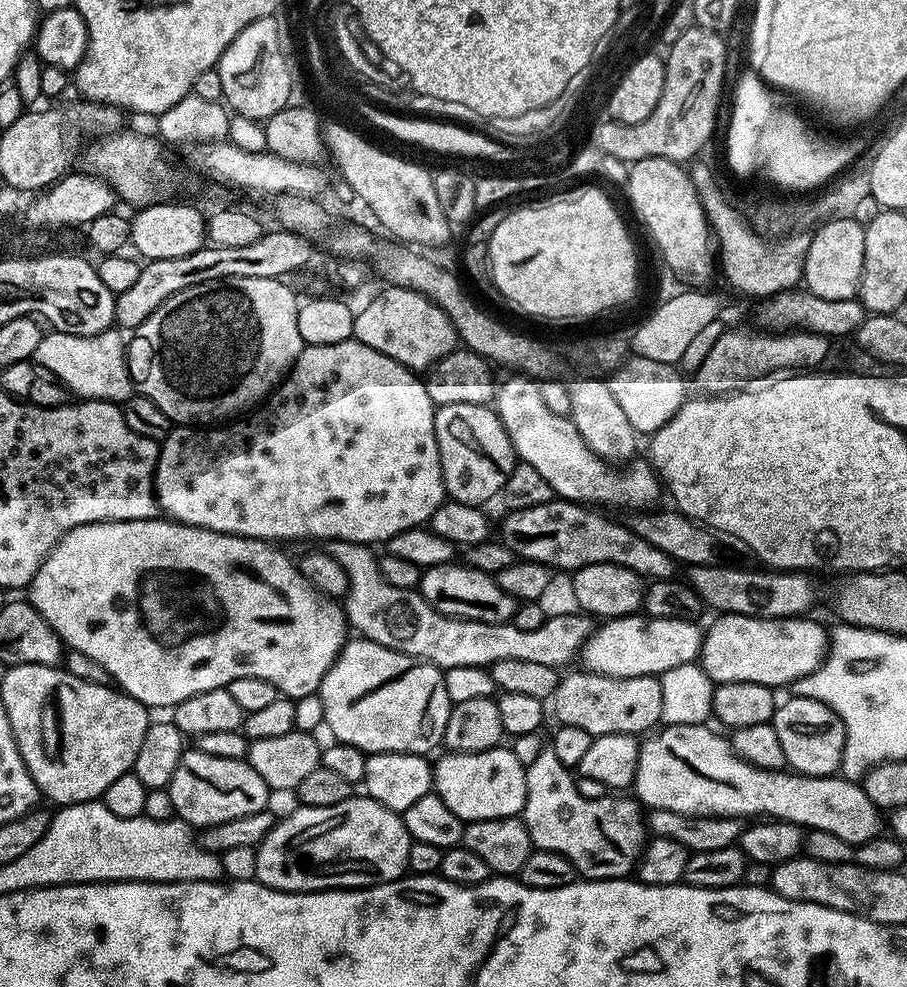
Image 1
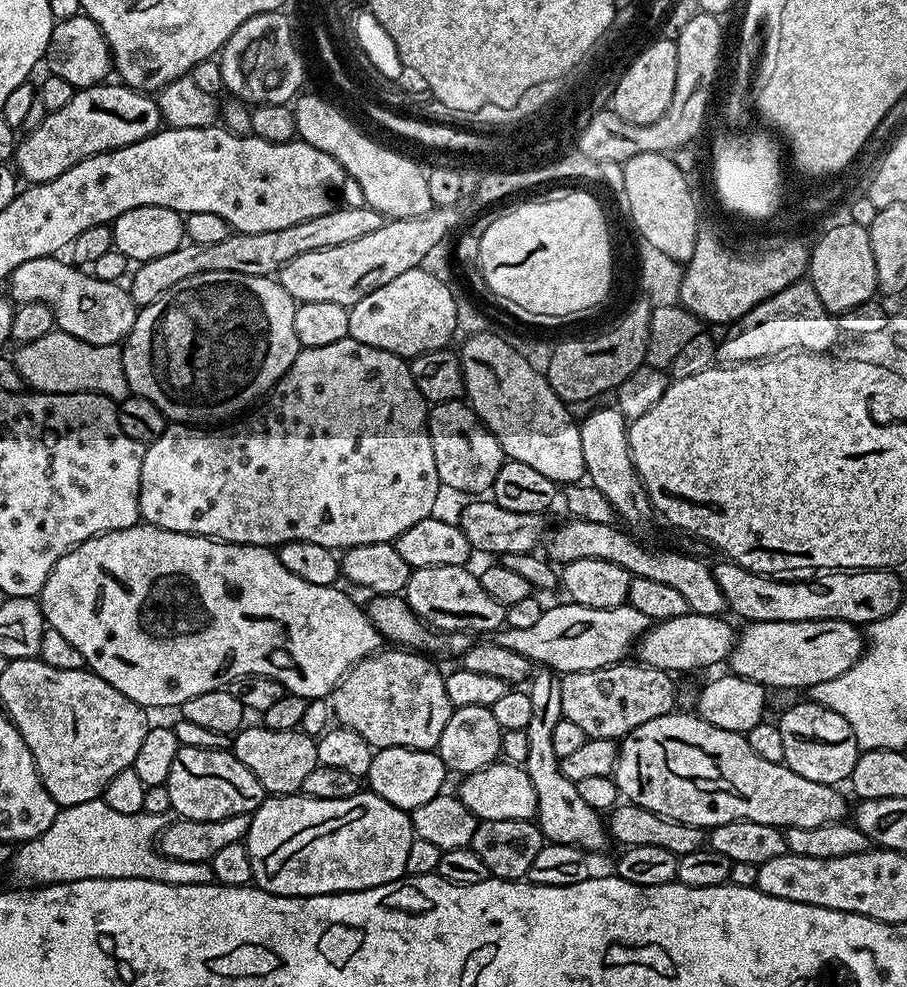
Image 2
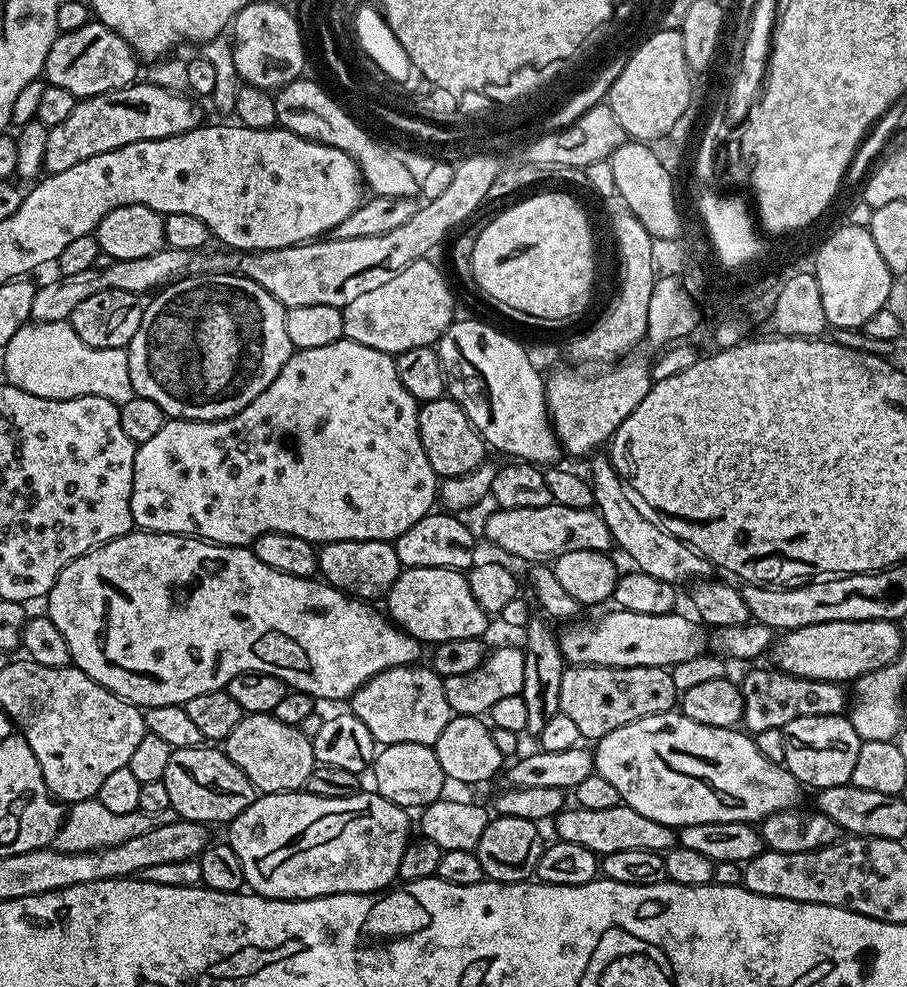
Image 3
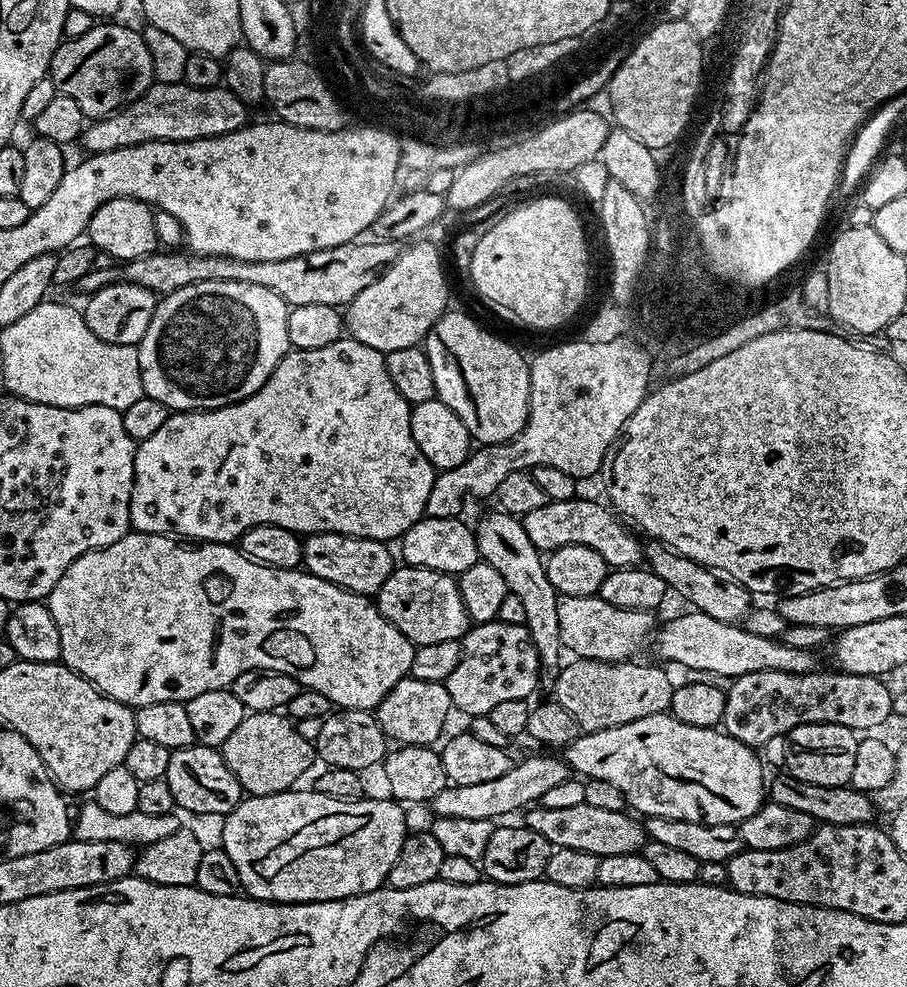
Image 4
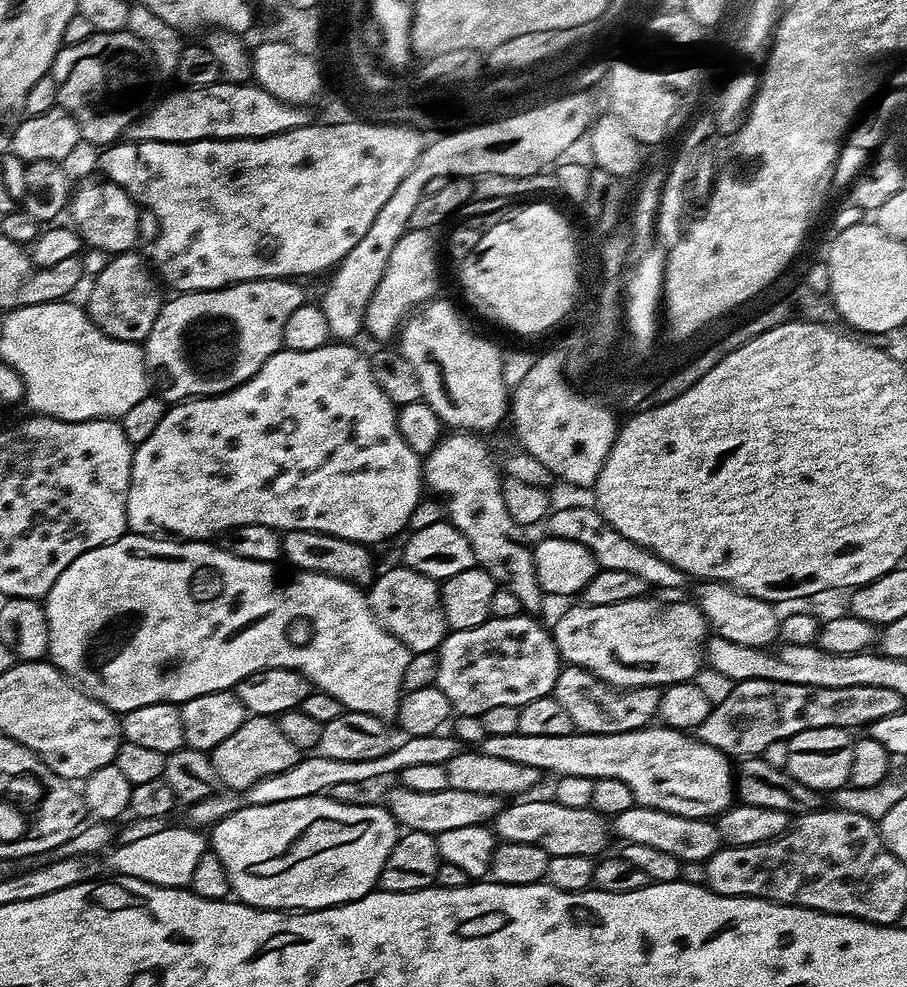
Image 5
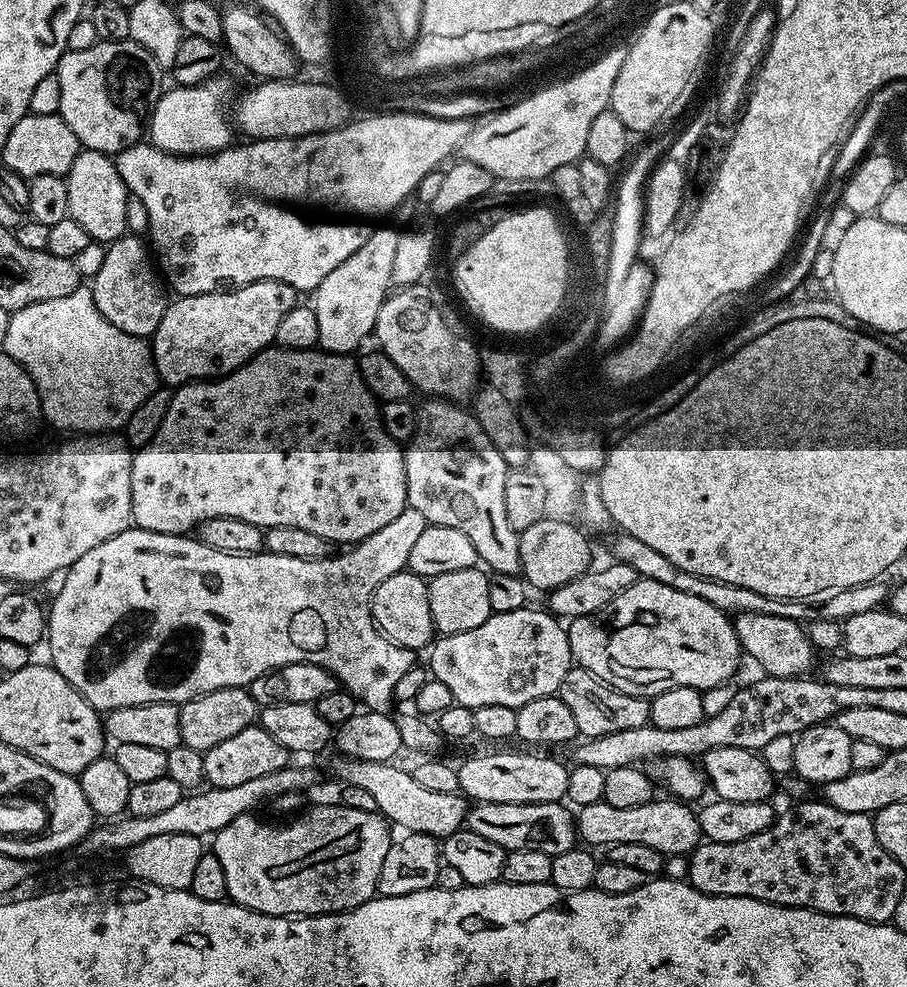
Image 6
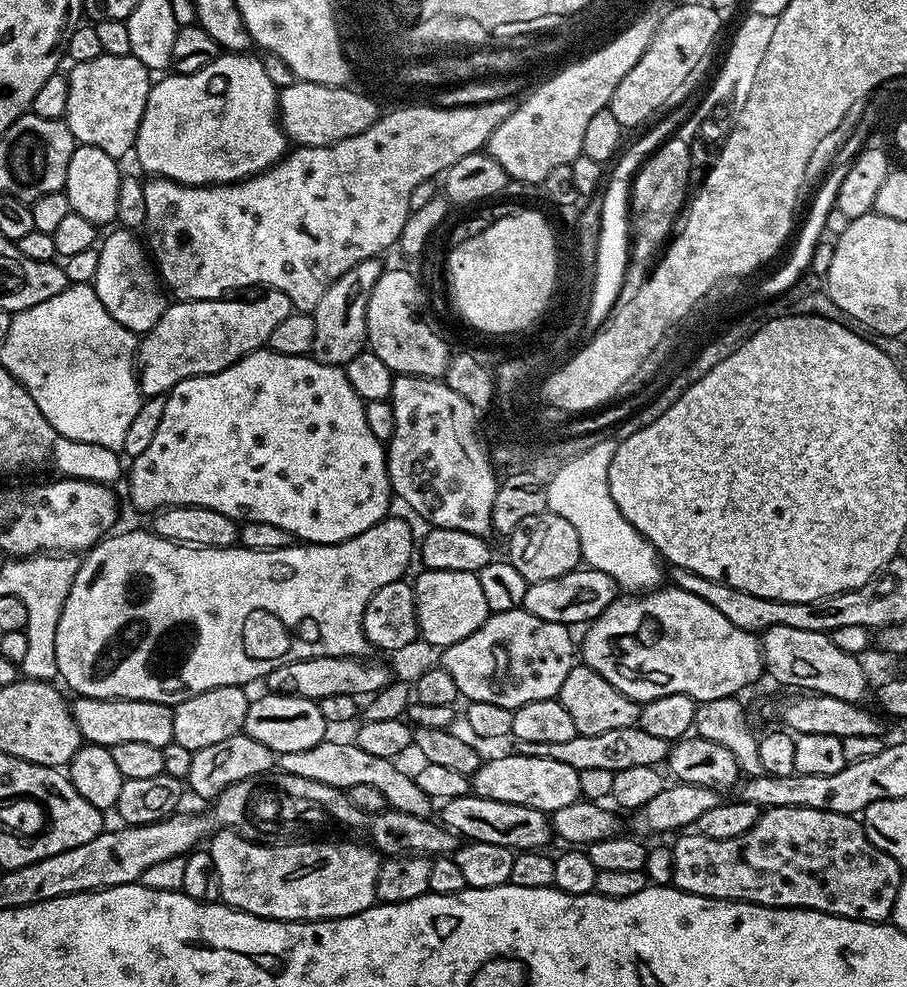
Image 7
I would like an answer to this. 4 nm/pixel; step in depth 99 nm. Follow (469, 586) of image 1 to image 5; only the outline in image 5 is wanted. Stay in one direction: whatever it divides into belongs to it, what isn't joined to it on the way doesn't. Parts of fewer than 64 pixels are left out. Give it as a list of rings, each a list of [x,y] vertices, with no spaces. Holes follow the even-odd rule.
[[[403,566],[392,568],[389,572],[384,572],[375,577],[367,593],[368,605],[372,607],[372,612],[376,619],[384,625],[384,629],[394,638],[398,638],[408,647],[408,651],[413,652],[436,652],[448,635],[450,629],[444,617],[444,607],[440,601],[440,584],[431,580],[426,574],[418,574],[414,570]]]

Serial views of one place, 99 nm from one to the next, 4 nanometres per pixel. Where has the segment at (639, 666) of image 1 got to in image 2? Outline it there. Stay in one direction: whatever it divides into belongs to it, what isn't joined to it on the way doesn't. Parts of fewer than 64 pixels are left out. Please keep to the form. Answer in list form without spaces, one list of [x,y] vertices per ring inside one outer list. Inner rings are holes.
[[[688,612],[682,618],[670,618],[653,623],[638,641],[639,659],[645,664],[654,666],[663,672],[679,674],[679,672],[696,672],[699,668],[712,668],[729,659],[730,649],[734,643],[734,628],[727,624],[724,616],[707,616],[697,612]]]

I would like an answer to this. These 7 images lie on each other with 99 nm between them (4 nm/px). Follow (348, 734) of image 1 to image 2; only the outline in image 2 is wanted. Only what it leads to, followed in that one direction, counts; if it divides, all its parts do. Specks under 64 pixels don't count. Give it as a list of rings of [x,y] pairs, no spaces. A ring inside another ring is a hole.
[[[381,650],[364,660],[358,661],[340,679],[330,697],[330,708],[343,727],[356,731],[373,749],[381,748],[427,748],[435,749],[438,738],[450,718],[453,707],[446,694],[445,673],[439,672],[427,655],[416,650]]]

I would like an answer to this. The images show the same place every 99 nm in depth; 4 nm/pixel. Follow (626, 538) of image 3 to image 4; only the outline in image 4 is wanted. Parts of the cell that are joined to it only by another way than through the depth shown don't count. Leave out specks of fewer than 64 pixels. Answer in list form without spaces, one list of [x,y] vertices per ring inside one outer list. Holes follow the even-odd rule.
[[[659,542],[645,543],[642,548],[642,556],[646,561],[647,567],[651,568],[654,574],[658,574],[658,578],[662,578],[662,582],[666,582],[666,586],[673,593],[677,592],[677,594],[688,603],[685,605],[691,606],[695,611],[701,612],[702,614],[710,614],[710,618],[718,618],[718,622],[735,624],[743,621],[748,609],[753,607],[753,597],[750,595],[748,589],[741,586],[737,580],[729,576],[723,576],[714,568],[708,568],[705,564],[699,564],[690,558],[686,558],[682,554],[678,554],[666,544]]]

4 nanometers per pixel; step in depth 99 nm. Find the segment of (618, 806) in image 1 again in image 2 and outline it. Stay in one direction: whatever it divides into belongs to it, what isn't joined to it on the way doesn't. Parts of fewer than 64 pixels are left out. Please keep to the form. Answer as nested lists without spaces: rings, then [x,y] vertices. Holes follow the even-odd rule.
[[[541,667],[533,671],[526,691],[531,707],[530,726],[526,730],[530,742],[530,754],[526,754],[526,762],[522,767],[528,773],[530,782],[534,782],[535,823],[539,824],[545,841],[553,844],[572,844],[576,848],[584,849],[588,854],[600,852],[610,844],[605,817],[596,812],[594,806],[586,806],[586,802],[582,802],[582,797],[578,795],[576,789],[576,781],[562,774],[560,761],[554,754],[552,735],[554,726],[562,718],[560,676],[551,668]]]

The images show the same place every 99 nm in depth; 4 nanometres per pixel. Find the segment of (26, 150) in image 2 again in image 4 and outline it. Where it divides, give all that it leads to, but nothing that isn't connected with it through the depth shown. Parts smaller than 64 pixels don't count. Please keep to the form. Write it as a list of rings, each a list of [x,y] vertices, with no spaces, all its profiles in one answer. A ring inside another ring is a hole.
[[[153,83],[142,98],[118,112],[93,119],[82,133],[84,152],[109,152],[151,140],[204,140],[230,134],[249,123],[249,105],[241,102],[229,88],[217,86],[198,90],[185,84]]]

